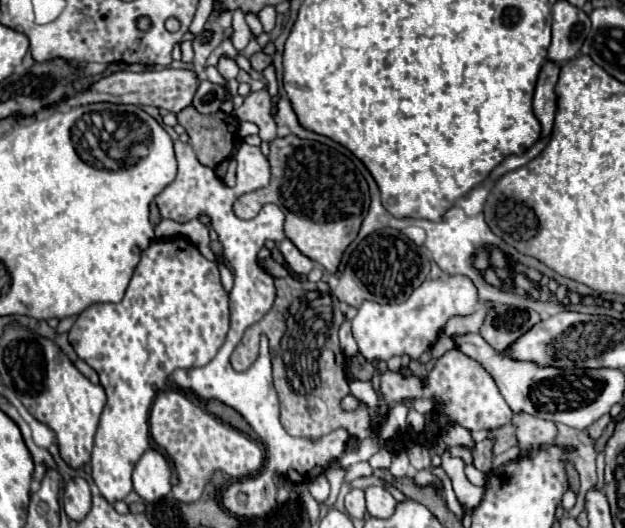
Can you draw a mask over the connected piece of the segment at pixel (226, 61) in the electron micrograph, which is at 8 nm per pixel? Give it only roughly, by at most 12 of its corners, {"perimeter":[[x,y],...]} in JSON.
{"perimeter":[[227,55],[219,59],[217,69],[227,81],[237,77],[239,67]]}

